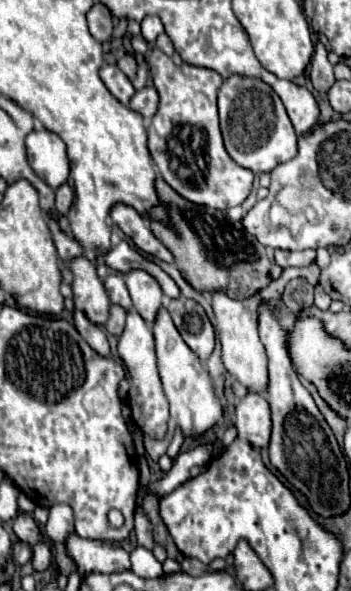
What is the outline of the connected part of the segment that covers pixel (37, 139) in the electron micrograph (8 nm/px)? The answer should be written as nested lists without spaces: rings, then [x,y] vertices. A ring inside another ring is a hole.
[[[32,130],[26,136],[28,162],[32,170],[52,188],[58,188],[68,178],[66,144],[50,130]]]

